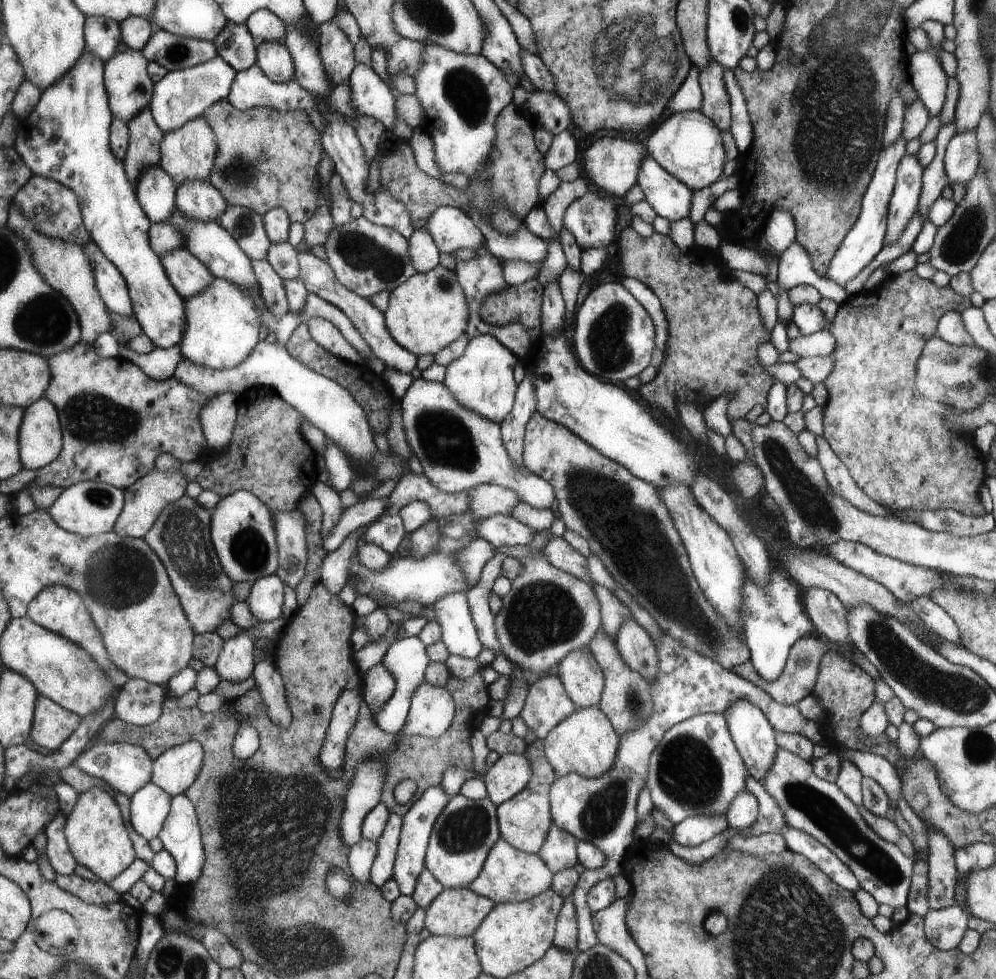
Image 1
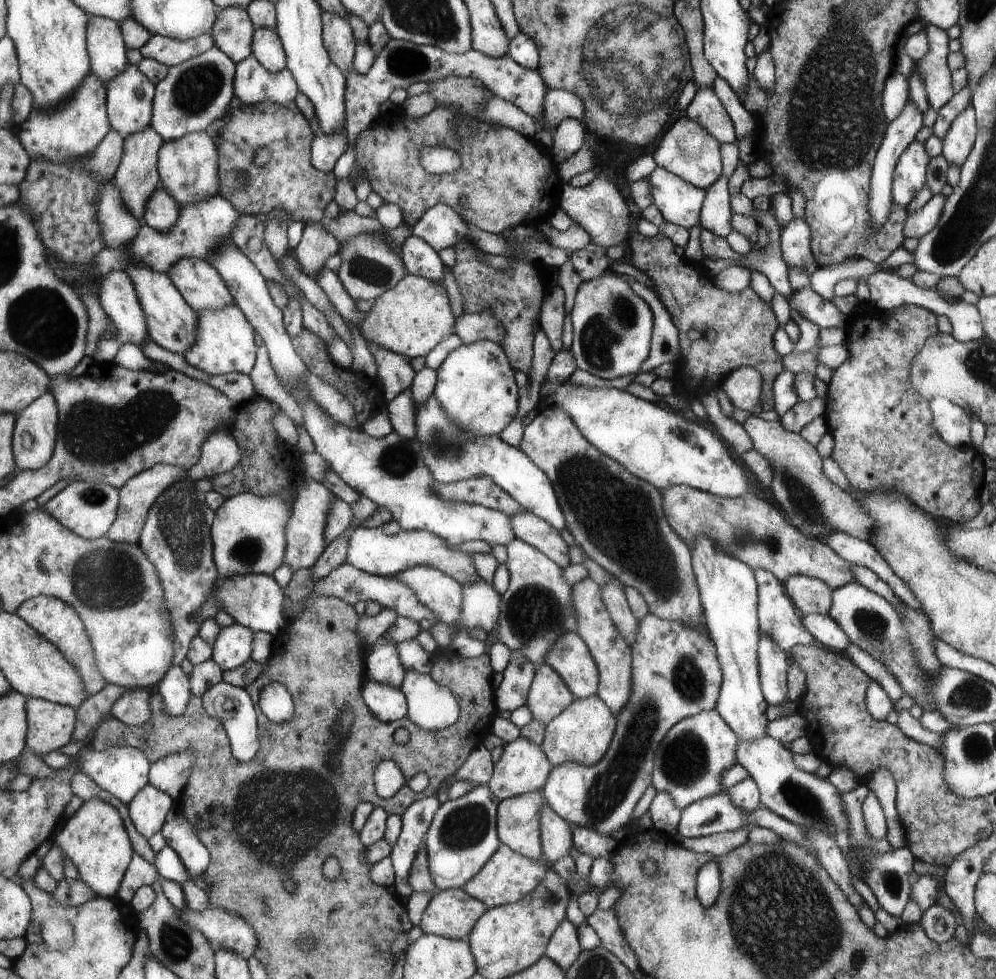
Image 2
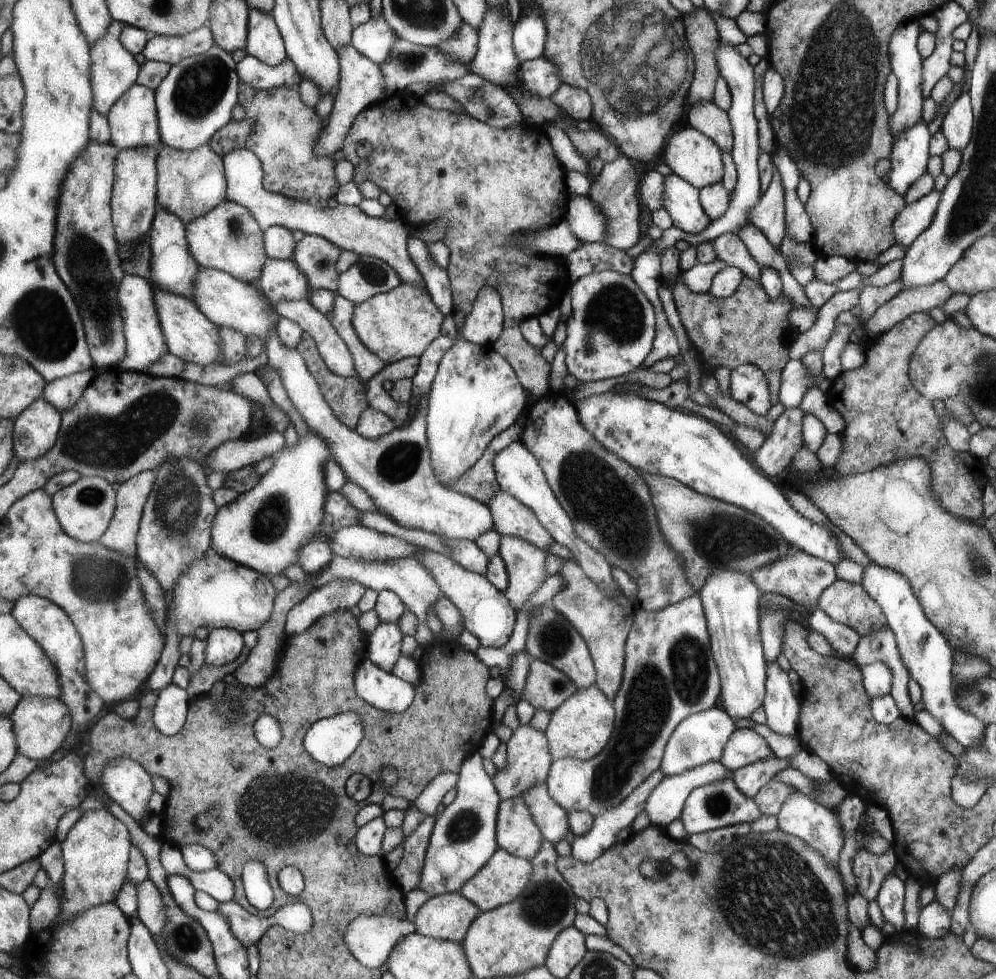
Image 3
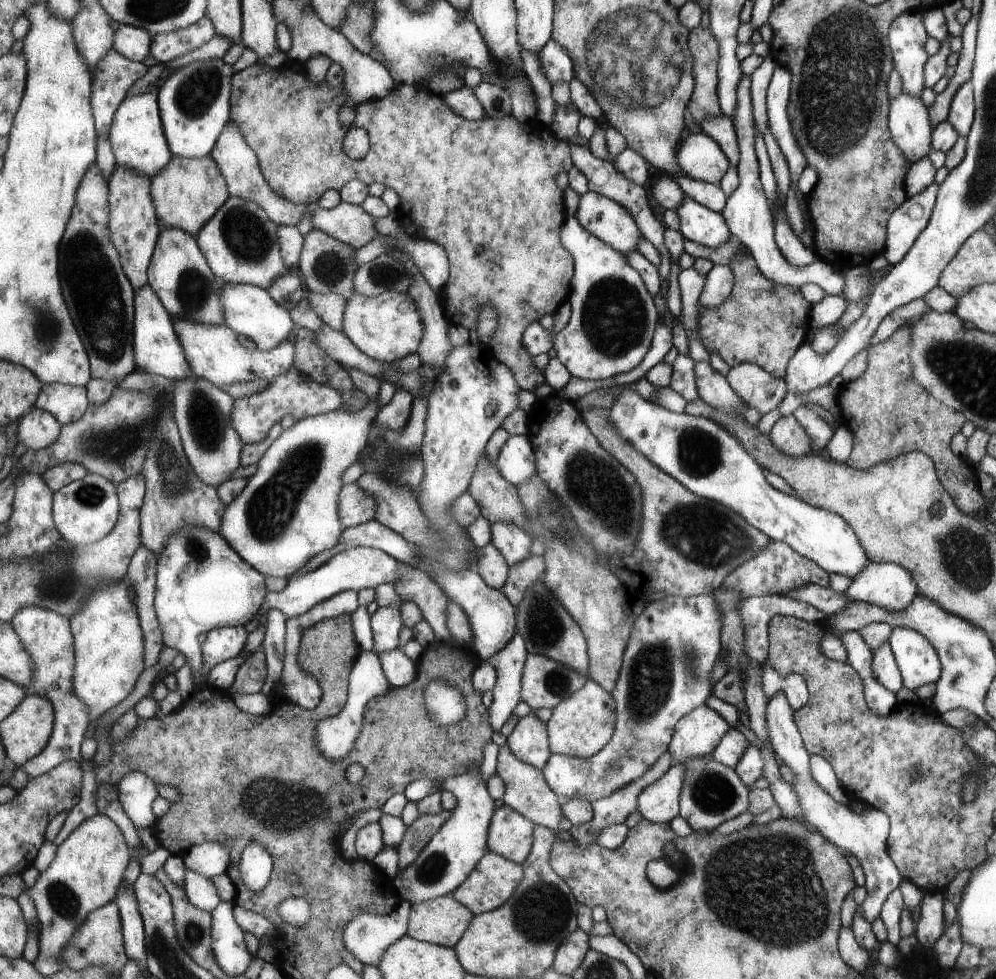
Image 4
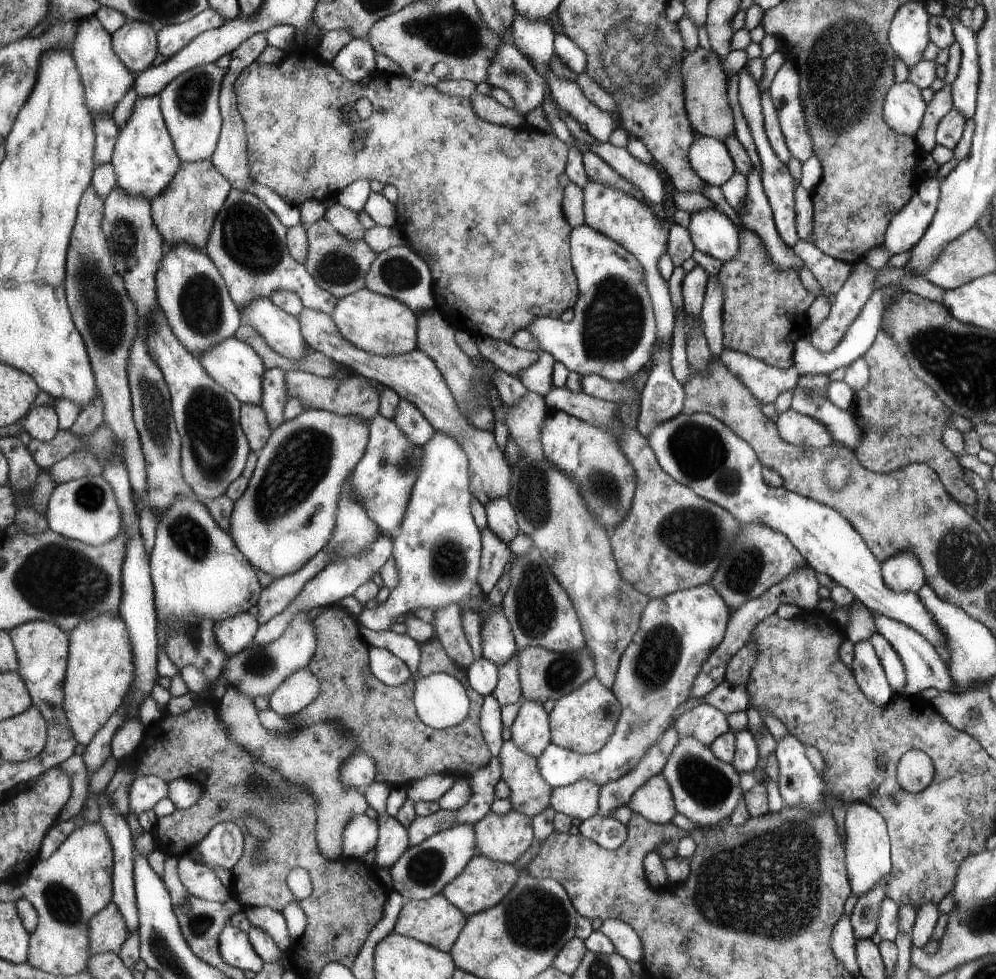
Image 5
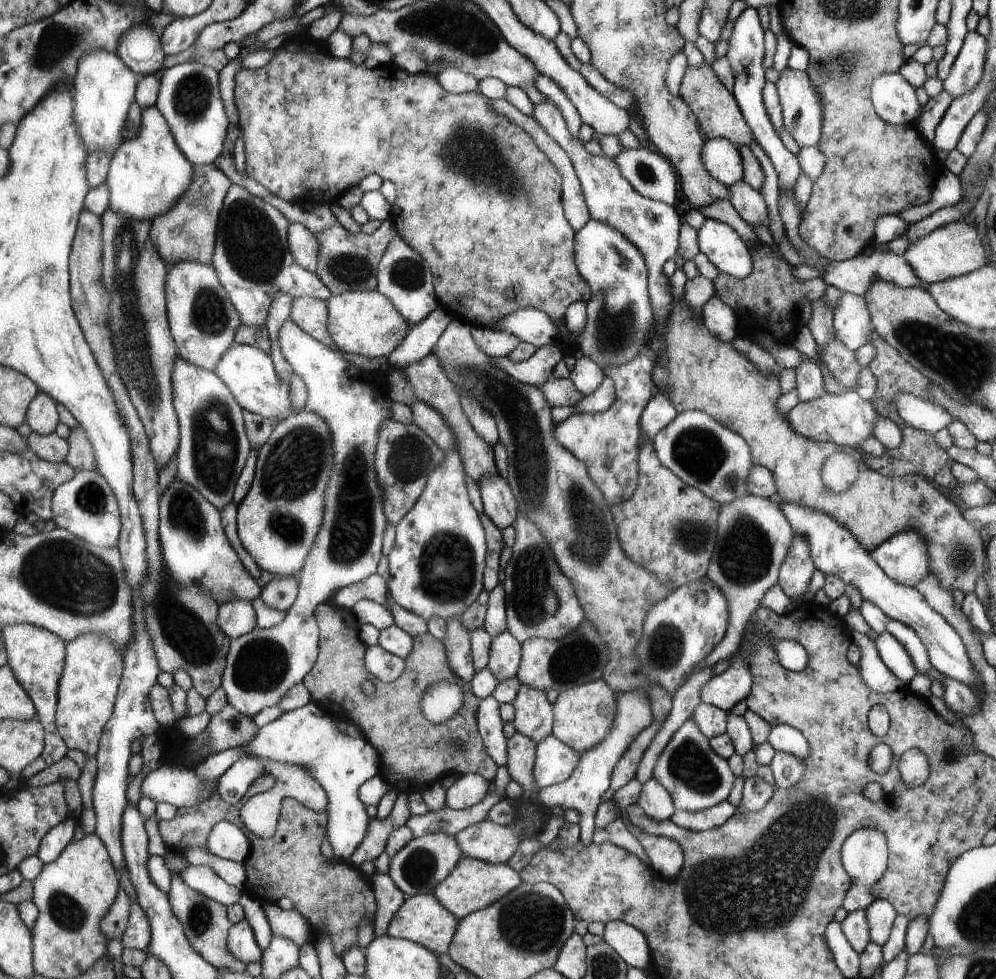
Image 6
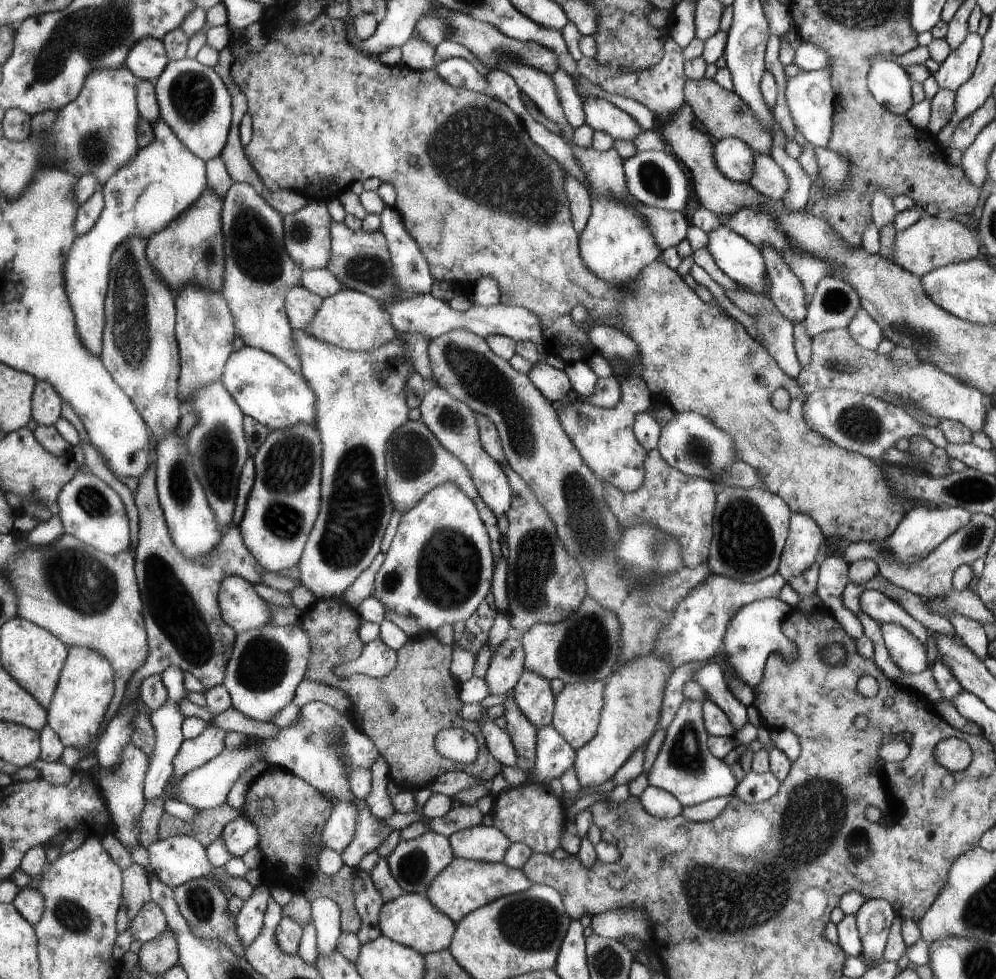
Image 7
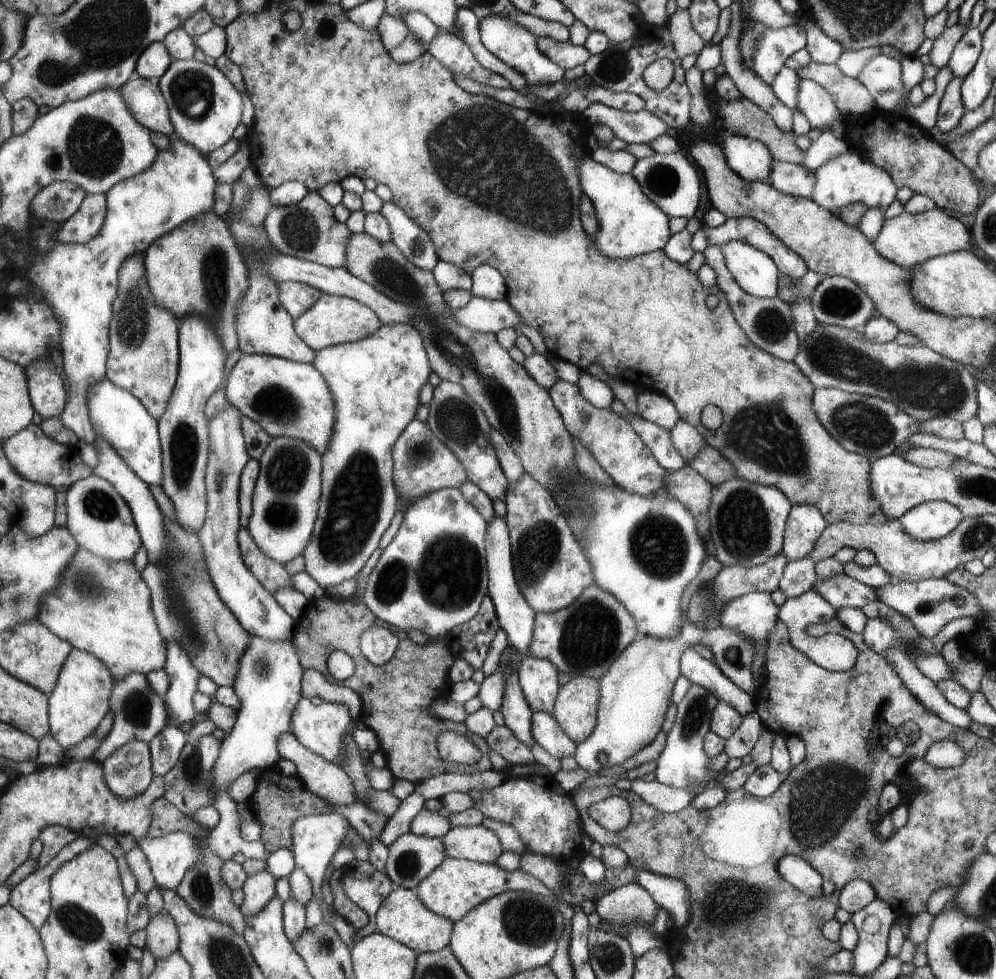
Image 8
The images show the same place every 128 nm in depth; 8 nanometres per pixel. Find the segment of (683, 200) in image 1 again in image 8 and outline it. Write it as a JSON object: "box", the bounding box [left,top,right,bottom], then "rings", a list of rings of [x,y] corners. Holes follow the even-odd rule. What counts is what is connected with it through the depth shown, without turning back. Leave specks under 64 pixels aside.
{"box":[719,241,780,297],"rings":[[[741,241],[719,246],[727,270],[743,292],[756,297],[775,296],[780,272],[772,257]]]}

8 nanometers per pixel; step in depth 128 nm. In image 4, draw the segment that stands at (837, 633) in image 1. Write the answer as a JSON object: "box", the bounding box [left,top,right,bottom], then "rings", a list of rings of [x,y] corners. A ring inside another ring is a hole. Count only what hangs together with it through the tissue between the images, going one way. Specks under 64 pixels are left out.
{"box":[717,540,831,599],"rings":[[[769,540],[753,558],[741,562],[735,570],[729,572],[728,576],[721,582],[717,590],[733,590],[737,598],[747,599],[762,595],[781,595],[801,588],[805,584],[815,584],[816,586],[828,589],[831,575],[825,570],[821,570],[815,562],[801,557],[795,549],[789,548],[783,542]]]}

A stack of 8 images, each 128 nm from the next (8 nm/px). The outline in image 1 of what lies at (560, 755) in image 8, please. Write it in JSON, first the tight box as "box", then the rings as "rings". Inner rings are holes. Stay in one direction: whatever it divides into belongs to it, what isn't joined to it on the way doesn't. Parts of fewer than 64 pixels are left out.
{"box":[549,630,821,952],"rings":[[[661,630],[659,640],[650,639],[657,654],[657,676],[648,682],[651,708],[653,708],[651,716],[637,730],[627,730],[625,734],[619,734],[620,744],[617,746],[613,765],[605,774],[597,778],[585,778],[577,772],[567,772],[567,774],[556,775],[549,786],[549,812],[552,823],[557,828],[563,828],[565,832],[569,832],[576,840],[585,840],[595,844],[603,850],[606,857],[605,863],[595,872],[588,871],[579,875],[576,888],[569,896],[575,910],[575,922],[577,922],[577,952],[598,944],[592,928],[592,913],[585,904],[585,894],[595,882],[603,878],[613,879],[615,874],[621,874],[621,862],[633,844],[633,828],[637,822],[635,800],[637,800],[639,790],[642,789],[641,778],[643,778],[643,784],[647,780],[647,758],[656,749],[669,728],[697,714],[722,714],[735,700],[745,698],[747,702],[753,702],[753,706],[761,710],[776,732],[799,734],[811,740],[813,744],[819,743],[819,738],[821,738],[817,723],[805,720],[795,705],[778,704],[769,694],[753,686],[751,682],[725,670],[721,664],[717,664],[709,656],[699,654],[693,648],[689,648],[689,644],[685,641],[679,644],[677,638],[669,636],[669,632],[663,632],[663,630]]]}

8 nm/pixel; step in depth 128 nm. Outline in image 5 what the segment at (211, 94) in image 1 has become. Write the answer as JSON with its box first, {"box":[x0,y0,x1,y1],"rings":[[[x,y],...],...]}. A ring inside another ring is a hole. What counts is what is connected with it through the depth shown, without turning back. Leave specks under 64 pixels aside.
{"box":[158,63,226,163],"rings":[[[213,63],[198,65],[177,74],[158,96],[160,112],[164,124],[172,138],[173,149],[181,163],[198,162],[209,159],[220,139],[220,128],[223,126],[223,115],[220,113],[220,83],[226,70],[219,69]]]}

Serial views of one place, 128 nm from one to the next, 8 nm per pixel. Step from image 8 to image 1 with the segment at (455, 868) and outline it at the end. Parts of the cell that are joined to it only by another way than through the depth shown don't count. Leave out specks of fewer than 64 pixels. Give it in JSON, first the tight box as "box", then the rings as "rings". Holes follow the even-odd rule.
{"box":[468,838,552,904],"rings":[[[503,838],[496,840],[491,846],[483,862],[483,867],[477,878],[468,885],[471,892],[485,896],[493,901],[493,904],[515,903],[532,899],[551,887],[552,872],[538,854],[519,852],[507,844]]]}

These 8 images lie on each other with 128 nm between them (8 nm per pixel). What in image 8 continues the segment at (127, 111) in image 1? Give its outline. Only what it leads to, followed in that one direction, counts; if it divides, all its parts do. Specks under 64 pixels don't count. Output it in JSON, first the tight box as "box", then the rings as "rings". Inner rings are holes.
{"box":[29,135,217,445],"rings":[[[169,135],[168,138],[169,148],[157,151],[151,167],[128,179],[120,180],[107,192],[105,195],[108,200],[107,216],[97,236],[89,239],[85,244],[59,242],[44,253],[45,260],[41,260],[41,264],[37,264],[38,259],[29,270],[33,272],[33,280],[37,280],[37,286],[45,288],[45,296],[49,298],[48,301],[56,310],[62,324],[61,354],[66,376],[70,382],[70,398],[68,406],[59,418],[69,430],[77,434],[80,440],[92,445],[96,442],[97,434],[90,417],[88,396],[93,384],[107,377],[113,305],[119,292],[120,268],[124,260],[133,253],[143,252],[155,239],[159,239],[172,228],[188,222],[189,219],[198,218],[201,213],[212,211],[215,203],[217,180],[208,165],[207,157],[175,135]]]}

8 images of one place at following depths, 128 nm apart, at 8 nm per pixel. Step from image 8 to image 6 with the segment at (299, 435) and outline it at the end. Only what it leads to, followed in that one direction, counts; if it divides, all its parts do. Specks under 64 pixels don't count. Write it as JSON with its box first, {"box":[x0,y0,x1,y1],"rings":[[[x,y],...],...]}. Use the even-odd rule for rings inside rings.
{"box":[213,344,293,422],"rings":[[[233,344],[217,362],[213,373],[228,386],[243,411],[251,412],[272,422],[284,419],[293,410],[290,382],[281,382],[275,374],[269,354],[251,346]]]}

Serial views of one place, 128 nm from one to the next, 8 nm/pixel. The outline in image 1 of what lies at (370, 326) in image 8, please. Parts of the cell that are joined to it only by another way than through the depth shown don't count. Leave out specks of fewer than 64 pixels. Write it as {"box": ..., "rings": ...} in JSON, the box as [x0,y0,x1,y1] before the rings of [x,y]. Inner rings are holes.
{"box":[383,265,468,357],"rings":[[[437,265],[429,272],[414,273],[405,283],[389,291],[387,308],[383,310],[383,322],[387,334],[403,350],[416,357],[434,356],[435,352],[441,351],[441,348],[463,334],[468,324],[468,312],[468,304],[456,274]]]}

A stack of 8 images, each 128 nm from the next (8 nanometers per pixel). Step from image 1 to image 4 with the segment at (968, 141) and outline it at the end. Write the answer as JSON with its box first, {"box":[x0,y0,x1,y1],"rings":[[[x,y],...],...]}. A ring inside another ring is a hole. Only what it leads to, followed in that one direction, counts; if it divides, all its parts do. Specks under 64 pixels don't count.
{"box":[947,78,974,137],"rings":[[[971,78],[965,80],[953,94],[947,116],[947,122],[955,128],[959,136],[967,137],[973,116],[974,116],[974,99],[973,86],[971,85]]]}

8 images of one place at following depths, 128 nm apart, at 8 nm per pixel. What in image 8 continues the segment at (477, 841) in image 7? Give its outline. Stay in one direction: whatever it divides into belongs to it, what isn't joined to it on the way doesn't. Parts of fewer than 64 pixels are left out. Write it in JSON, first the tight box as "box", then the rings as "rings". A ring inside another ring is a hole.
{"box":[441,825,502,863],"rings":[[[481,825],[453,827],[441,837],[449,859],[495,863],[502,853],[499,837]]]}

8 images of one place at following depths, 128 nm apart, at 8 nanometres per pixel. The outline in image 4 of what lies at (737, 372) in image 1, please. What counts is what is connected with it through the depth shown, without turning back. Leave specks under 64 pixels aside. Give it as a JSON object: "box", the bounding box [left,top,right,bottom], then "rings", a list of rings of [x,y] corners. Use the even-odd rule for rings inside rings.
{"box":[697,244,811,378],"rings":[[[739,244],[735,258],[727,264],[733,276],[732,292],[727,299],[715,308],[699,308],[697,318],[697,332],[699,342],[707,348],[707,353],[717,352],[723,361],[729,366],[735,366],[741,362],[755,364],[766,372],[773,374],[775,378],[784,378],[788,367],[789,358],[795,350],[807,338],[809,332],[809,312],[811,306],[802,298],[799,287],[789,284],[775,284],[767,280],[757,268],[749,248],[745,244]]]}

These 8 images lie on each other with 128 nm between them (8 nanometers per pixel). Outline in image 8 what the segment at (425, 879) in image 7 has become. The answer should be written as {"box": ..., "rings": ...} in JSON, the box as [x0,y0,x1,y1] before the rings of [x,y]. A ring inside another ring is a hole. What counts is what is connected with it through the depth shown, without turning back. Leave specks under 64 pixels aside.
{"box":[384,831,447,890],"rings":[[[411,831],[401,835],[388,847],[384,873],[397,887],[414,890],[429,874],[436,870],[447,858],[443,840],[439,837],[414,835]]]}

